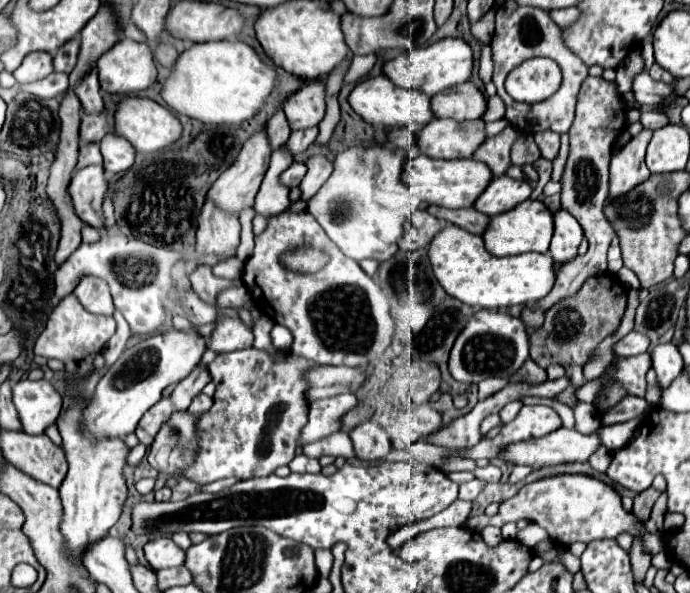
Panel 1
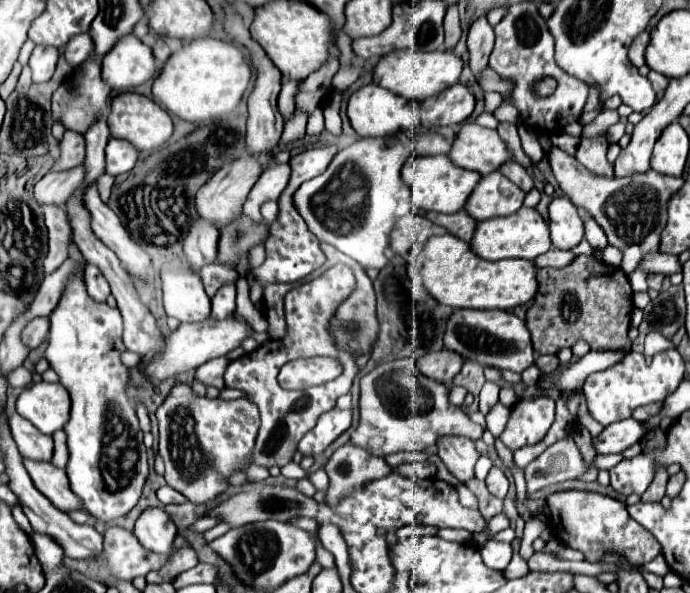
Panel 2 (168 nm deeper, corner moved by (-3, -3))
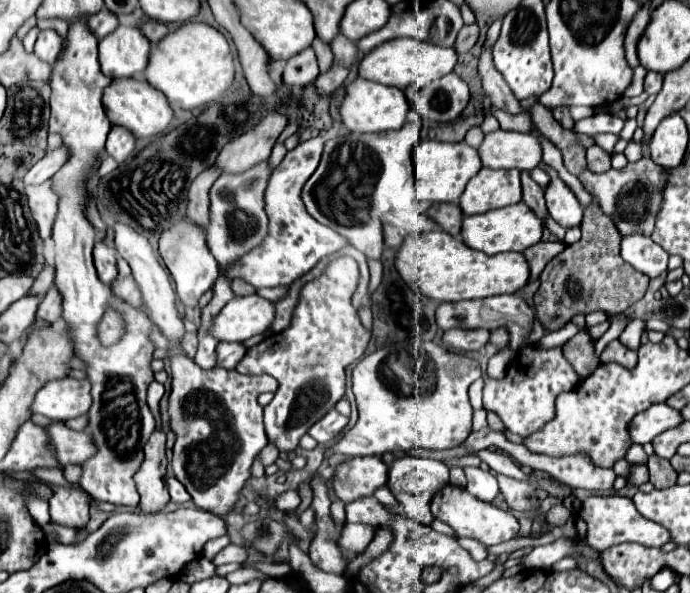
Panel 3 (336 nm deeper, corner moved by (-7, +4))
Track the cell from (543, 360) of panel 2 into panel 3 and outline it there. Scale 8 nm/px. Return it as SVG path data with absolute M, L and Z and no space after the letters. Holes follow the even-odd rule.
M583 329L579 335L567 341L565 357L571 361L571 365L581 377L591 375L599 367L601 361L595 355L595 339L591 337L589 329Z

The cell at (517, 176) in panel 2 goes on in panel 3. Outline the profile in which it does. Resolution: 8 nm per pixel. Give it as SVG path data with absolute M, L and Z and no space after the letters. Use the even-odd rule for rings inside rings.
M521 171L521 185L523 185L523 201L525 201L525 205L529 205L529 209L535 211L539 215L539 219L545 223L547 209L545 209L543 189L529 177L529 171Z

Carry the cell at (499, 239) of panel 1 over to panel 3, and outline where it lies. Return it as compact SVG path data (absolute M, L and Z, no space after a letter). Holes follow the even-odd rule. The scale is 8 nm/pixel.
M521 201L515 205L507 205L501 209L491 209L481 215L467 215L461 227L461 239L467 247L483 251L487 255L503 253L503 251L525 251L535 245L543 235L541 219Z

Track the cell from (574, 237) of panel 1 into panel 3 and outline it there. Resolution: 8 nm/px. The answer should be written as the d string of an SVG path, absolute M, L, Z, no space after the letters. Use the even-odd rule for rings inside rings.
M551 179L545 187L545 201L549 215L565 229L577 227L583 219L583 207L579 205L573 191L559 179Z

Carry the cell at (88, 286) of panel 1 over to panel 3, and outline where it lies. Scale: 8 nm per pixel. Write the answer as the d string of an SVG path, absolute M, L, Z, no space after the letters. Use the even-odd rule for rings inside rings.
M97 241L93 249L93 259L95 259L95 269L99 273L99 279L105 285L109 285L117 277L117 251L105 241Z

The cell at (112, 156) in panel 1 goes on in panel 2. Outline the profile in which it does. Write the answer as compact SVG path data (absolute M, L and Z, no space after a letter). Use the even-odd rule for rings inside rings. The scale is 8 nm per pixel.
M111 138L107 148L105 148L107 174L119 176L119 174L125 174L125 172L133 170L135 162L137 162L137 156L139 156L139 152L135 150L133 144L129 144L127 140Z

